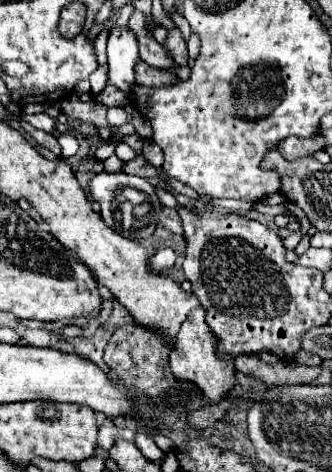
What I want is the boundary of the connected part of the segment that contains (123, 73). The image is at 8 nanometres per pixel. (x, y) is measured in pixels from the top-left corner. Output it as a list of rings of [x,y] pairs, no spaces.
[[[123,27],[115,29],[107,41],[107,61],[109,61],[109,85],[131,91],[135,85],[135,65],[139,59],[135,35]]]

